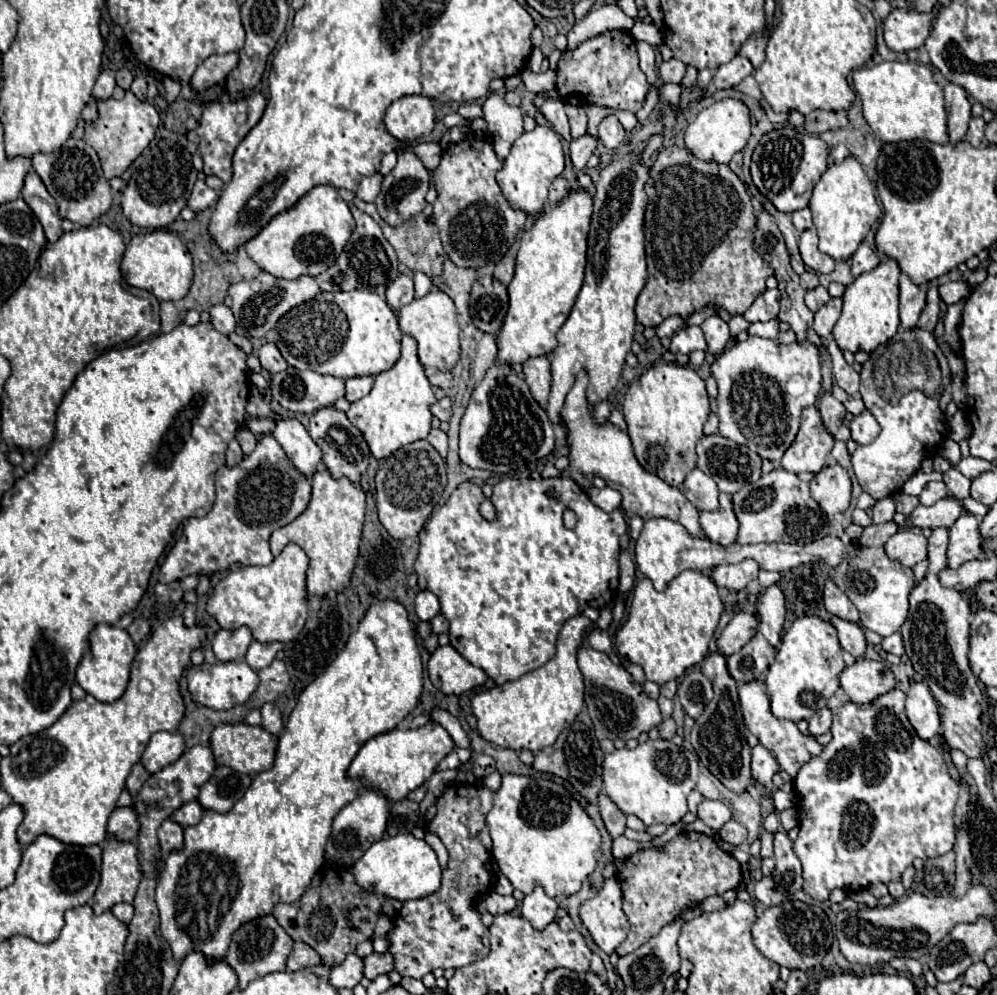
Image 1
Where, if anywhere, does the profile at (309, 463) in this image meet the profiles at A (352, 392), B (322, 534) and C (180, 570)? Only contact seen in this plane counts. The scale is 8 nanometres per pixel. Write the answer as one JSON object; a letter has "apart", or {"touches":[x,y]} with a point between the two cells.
{"A":"apart","B":{"touches":[315,472]},"C":{"touches":[288,457]}}

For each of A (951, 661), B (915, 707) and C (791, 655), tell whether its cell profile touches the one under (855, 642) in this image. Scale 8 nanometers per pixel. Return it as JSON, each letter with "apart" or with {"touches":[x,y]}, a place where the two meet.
{"A":"apart","B":"apart","C":{"touches":[837,636]}}

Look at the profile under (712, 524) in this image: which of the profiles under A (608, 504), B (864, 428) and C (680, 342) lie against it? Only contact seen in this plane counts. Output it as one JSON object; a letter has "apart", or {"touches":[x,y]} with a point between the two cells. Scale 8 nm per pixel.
{"A":"apart","B":"apart","C":"apart"}

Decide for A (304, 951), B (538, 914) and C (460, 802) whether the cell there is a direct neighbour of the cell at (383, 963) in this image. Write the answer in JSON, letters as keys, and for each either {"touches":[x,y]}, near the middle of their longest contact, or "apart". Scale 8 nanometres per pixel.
{"A":"apart","B":"apart","C":{"touches":[393,958]}}

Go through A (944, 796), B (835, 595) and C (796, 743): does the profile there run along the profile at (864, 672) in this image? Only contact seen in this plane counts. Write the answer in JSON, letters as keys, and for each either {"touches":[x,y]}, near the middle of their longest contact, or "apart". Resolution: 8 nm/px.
{"A":{"touches":[873,700]},"B":"apart","C":"apart"}

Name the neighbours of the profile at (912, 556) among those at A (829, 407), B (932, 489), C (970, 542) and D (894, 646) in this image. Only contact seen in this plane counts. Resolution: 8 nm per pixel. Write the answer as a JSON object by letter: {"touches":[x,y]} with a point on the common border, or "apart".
{"A":"apart","B":"apart","C":"apart","D":"apart"}

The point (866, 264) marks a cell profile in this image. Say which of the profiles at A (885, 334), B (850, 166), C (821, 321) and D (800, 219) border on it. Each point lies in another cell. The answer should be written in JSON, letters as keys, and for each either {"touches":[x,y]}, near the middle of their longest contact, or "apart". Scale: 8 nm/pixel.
{"A":{"touches":[869,270]},"B":{"touches":[855,251]},"C":"apart","D":"apart"}

